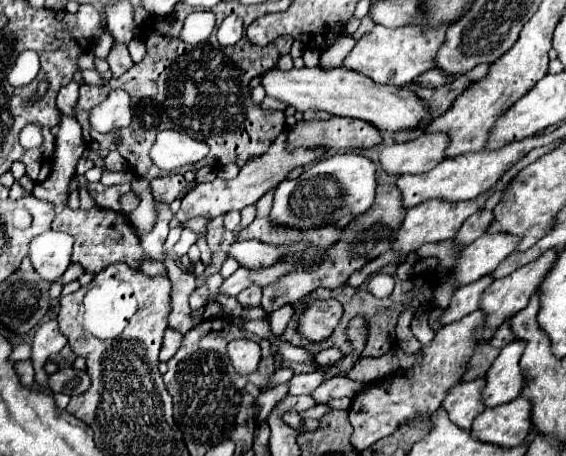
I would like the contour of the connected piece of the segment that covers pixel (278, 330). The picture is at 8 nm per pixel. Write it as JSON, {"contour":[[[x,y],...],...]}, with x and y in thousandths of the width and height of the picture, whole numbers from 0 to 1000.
{"contour":[[[509,664],[509,669],[502,669],[502,673],[495,673],[491,682],[484,682],[481,686],[481,695],[477,695],[477,713],[481,713],[481,730],[484,735],[498,735],[502,730],[502,721],[505,721],[505,713],[512,708],[512,700],[519,695],[519,686],[523,686],[523,678]]]}

